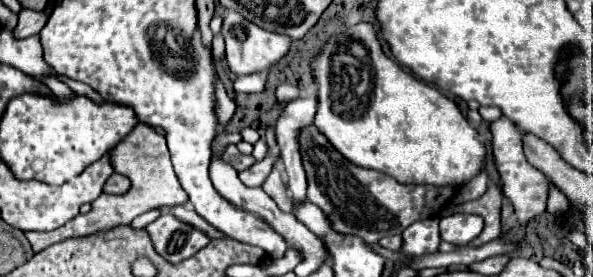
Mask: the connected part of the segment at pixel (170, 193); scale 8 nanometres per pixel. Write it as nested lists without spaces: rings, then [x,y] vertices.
[[[147,124],[135,126],[113,150],[111,154],[111,164],[115,172],[125,174],[131,180],[131,190],[125,195],[115,196],[101,194],[99,198],[91,202],[91,212],[89,214],[79,214],[75,220],[69,220],[63,228],[57,228],[53,232],[25,232],[33,252],[41,252],[43,248],[61,242],[71,236],[89,236],[89,232],[101,232],[130,224],[132,220],[149,210],[161,208],[161,206],[181,205],[188,201],[187,193],[179,184],[173,165],[170,152],[165,138],[159,136],[155,130],[151,130]]]

